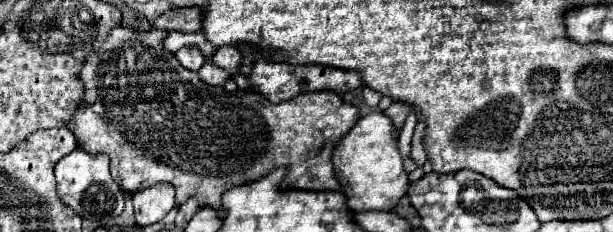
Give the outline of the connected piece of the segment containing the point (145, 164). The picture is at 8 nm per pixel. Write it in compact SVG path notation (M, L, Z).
M115 27L109 31L109 37L103 41L101 49L91 53L89 57L85 57L83 67L81 67L81 83L83 83L83 97L79 101L79 107L75 111L75 117L71 117L69 123L65 123L65 127L77 137L79 147L83 147L89 153L107 153L111 157L111 175L117 181L117 185L127 191L127 193L137 193L141 189L147 189L155 183L169 183L175 187L175 207L183 205L189 197L197 197L199 207L211 207L217 213L221 213L221 195L237 185L249 183L259 179L259 175L267 175L269 171L277 169L277 167L287 167L287 175L283 179L283 189L303 189L303 191L339 191L339 183L333 175L333 165L331 165L331 153L333 153L333 145L337 143L337 137L341 139L347 131L349 125L353 125L353 119L349 123L349 117L357 117L357 111L353 109L353 105L347 105L341 101L341 97L337 93L331 91L319 91L319 93L309 93L309 95L297 95L293 101L285 101L285 103L269 103L265 97L261 97L255 91L235 91L235 93L223 93L221 87L209 87L205 85L197 73L187 71L179 65L179 61L175 59L175 55L171 51L167 51L163 45L163 39L169 35L169 31L165 29L149 29L149 31L139 31L139 29L129 29L129 27Z

